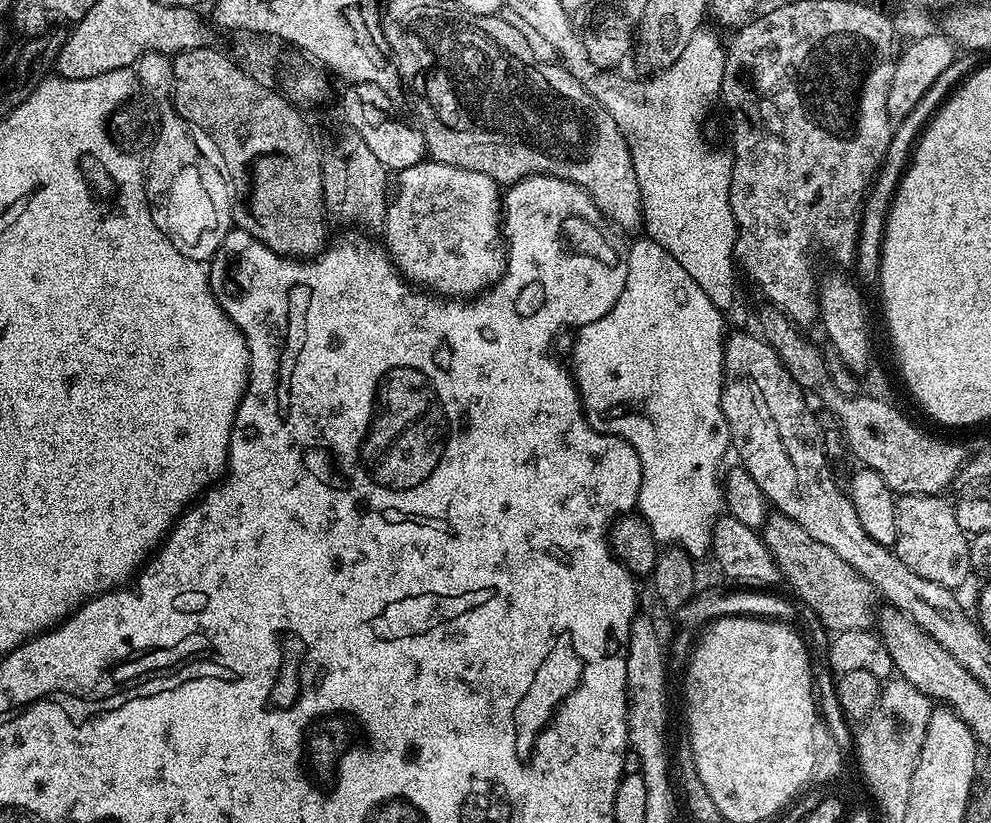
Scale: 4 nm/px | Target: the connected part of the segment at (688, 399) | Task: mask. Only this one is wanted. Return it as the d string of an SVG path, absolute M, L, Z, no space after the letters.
M641 238L632 244L632 249L626 255L626 286L614 302L614 306L602 318L594 322L586 323L575 333L574 350L572 352L571 371L574 373L576 388L580 392L580 402L584 410L584 417L590 422L590 426L599 432L605 432L611 436L617 436L625 440L638 454L642 465L642 486L638 501L638 512L652 531L655 543L660 546L676 544L693 558L707 557L712 546L712 527L720 519L725 511L724 490L722 487L722 467L720 463L724 455L730 452L730 437L728 435L728 423L722 414L722 386L724 385L724 332L725 313L718 306L710 302L702 287L694 282L690 275L678 264L673 254L670 254L658 242Z

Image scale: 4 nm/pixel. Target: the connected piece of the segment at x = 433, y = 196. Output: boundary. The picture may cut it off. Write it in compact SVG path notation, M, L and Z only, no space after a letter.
M425 158L419 160L414 166L410 166L406 170L402 170L395 177L394 190L396 186L396 194L389 199L387 214L384 216L384 227L382 229L383 243L387 248L389 256L393 264L397 267L404 278L410 282L425 282L424 285L429 291L436 293L444 298L468 298L485 291L491 287L495 281L499 280L504 272L507 264L506 250L503 245L495 246L502 238L502 190L496 183L496 180L490 178L489 175L482 174L481 171L470 171L462 167L450 166L446 163L439 163L437 160Z

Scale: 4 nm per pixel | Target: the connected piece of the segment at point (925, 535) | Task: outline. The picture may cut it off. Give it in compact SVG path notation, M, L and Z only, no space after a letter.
M943 495L902 496L897 499L898 538L894 551L898 559L914 570L914 574L930 578L930 582L938 582L938 586L956 590L959 584L970 580L970 536L962 530L962 526L958 526L955 503L944 499Z

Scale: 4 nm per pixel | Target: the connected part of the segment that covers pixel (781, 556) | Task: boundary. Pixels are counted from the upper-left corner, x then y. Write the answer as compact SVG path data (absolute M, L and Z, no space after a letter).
M779 514L769 515L768 521L763 526L762 535L764 545L770 550L777 566L780 567L781 577L786 584L788 580L789 586L804 599L803 607L808 607L820 619L822 627L829 628L833 634L862 632L873 627L874 617L878 612L878 603L876 604L878 593L870 582L866 582L866 578L862 578L862 574L858 574L854 570L854 566L850 566L850 562L838 558L838 554L834 554L834 550L830 550L830 546L822 546L822 542L810 538L810 534L806 534L806 530L802 530L802 526L798 526L798 522Z

